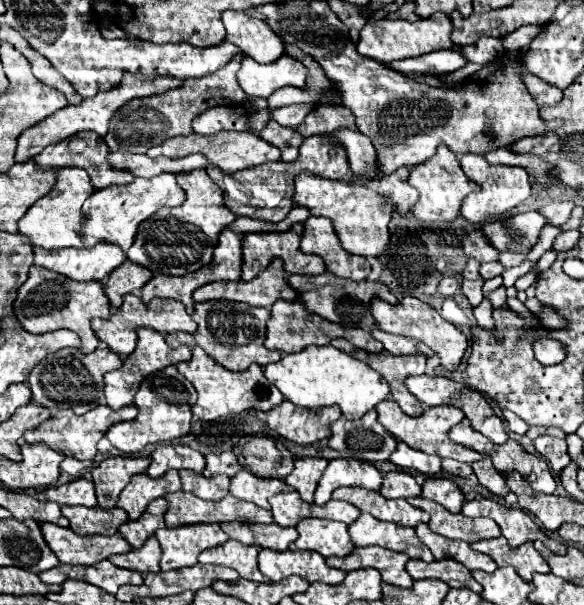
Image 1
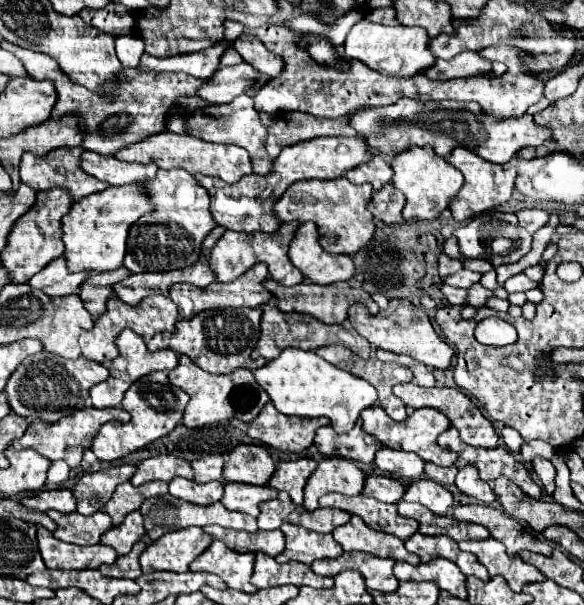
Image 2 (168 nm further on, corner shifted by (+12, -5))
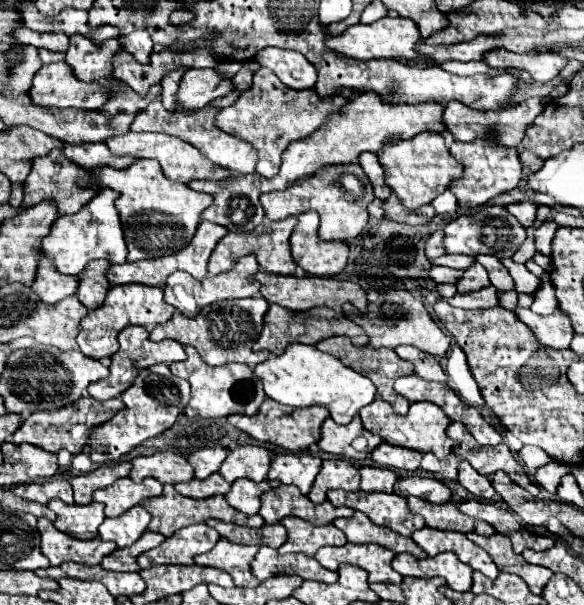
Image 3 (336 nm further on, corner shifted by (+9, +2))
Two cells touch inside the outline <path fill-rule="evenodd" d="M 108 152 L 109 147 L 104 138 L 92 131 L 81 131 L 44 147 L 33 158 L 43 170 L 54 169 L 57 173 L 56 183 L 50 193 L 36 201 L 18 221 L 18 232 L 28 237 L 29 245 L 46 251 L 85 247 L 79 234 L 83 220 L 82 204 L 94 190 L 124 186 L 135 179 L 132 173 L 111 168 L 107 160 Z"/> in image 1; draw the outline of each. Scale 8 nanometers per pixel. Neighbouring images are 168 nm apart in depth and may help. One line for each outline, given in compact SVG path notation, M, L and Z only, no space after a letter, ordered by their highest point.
M81 131L80 133L76 133L76 135L72 135L72 137L68 137L68 139L44 147L33 160L43 170L60 170L65 167L82 168L87 171L95 190L132 183L133 179L135 179L132 173L119 171L110 167L107 160L108 152L109 147L106 145L104 138L92 131Z
M65 167L57 170L56 183L50 193L36 201L24 217L18 221L19 234L28 237L29 245L33 248L46 251L85 247L79 234L83 220L81 209L82 204L86 202L94 190L90 177L84 169Z

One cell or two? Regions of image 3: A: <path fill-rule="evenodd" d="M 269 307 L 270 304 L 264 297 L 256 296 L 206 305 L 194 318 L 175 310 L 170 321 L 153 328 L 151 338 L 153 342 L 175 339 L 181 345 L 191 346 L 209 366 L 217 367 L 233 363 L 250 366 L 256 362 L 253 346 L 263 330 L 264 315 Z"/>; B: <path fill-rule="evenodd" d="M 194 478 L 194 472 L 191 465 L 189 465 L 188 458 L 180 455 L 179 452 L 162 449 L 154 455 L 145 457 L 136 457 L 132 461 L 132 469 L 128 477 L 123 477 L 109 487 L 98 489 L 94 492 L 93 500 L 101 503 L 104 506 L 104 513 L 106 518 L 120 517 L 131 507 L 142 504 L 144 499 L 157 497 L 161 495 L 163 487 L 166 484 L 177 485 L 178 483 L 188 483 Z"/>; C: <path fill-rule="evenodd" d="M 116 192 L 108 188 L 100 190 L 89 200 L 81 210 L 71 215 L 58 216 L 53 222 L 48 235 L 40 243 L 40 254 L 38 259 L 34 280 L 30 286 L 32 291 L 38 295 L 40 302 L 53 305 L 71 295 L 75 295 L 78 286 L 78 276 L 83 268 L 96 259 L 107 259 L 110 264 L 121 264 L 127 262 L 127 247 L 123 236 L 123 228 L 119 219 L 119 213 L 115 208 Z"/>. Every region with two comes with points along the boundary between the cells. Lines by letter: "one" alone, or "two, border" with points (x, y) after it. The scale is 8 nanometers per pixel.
A: one
B: two, border (128, 475), (135, 482), (141, 482), (145, 478), (152, 477), (163, 485)
C: two, border (42, 258), (45, 257), (59, 273), (72, 275), (77, 278)

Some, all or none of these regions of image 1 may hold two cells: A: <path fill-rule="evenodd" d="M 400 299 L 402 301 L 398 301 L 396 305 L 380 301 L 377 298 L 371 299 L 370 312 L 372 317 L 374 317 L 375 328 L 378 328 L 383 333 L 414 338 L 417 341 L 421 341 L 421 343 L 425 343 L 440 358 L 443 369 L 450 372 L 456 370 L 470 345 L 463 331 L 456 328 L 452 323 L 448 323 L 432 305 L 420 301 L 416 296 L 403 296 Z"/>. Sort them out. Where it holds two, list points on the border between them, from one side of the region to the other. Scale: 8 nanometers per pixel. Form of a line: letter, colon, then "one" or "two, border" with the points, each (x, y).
A: one

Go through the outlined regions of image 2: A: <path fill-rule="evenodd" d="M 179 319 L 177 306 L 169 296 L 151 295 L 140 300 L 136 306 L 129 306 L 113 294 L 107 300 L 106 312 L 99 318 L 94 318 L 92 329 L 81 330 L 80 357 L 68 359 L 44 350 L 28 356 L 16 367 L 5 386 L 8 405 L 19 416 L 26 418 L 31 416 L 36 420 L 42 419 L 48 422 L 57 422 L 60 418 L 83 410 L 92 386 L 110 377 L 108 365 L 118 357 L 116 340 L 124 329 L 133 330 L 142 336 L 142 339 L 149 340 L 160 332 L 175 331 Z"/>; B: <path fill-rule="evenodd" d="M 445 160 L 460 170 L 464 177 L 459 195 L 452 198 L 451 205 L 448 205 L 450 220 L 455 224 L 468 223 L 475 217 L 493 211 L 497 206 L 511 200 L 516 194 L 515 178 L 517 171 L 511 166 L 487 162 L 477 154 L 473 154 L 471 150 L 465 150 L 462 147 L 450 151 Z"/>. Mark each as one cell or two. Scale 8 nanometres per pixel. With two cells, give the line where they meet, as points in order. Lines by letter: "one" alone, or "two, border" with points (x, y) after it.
A: two, border (81, 355), (94, 360), (107, 365)
B: one

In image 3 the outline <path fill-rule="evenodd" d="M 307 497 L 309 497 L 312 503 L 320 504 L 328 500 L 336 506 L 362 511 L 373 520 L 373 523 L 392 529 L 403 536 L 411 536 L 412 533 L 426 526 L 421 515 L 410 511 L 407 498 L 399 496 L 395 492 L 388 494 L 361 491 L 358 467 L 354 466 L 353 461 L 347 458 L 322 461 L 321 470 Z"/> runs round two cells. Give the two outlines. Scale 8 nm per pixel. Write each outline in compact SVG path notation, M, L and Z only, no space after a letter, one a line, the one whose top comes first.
M347 458L322 461L321 470L307 497L312 503L320 504L326 500L327 491L332 489L343 489L345 492L360 490L359 471L353 461Z
M332 489L327 491L326 500L336 506L362 511L373 523L392 529L403 536L411 536L426 526L421 515L410 511L407 498L395 492L345 492L343 489Z

